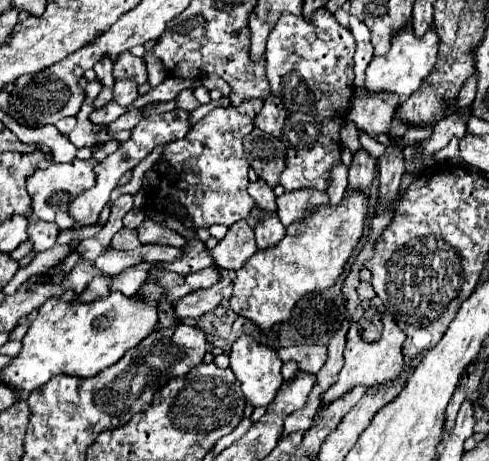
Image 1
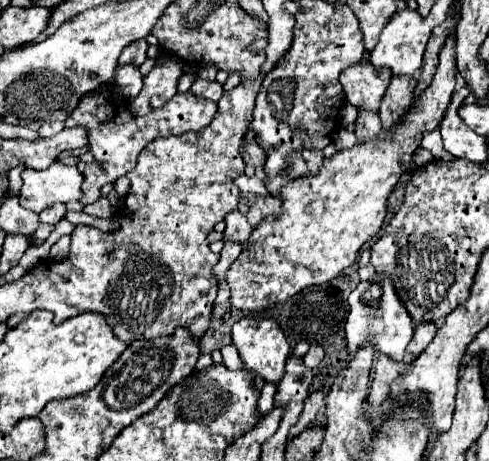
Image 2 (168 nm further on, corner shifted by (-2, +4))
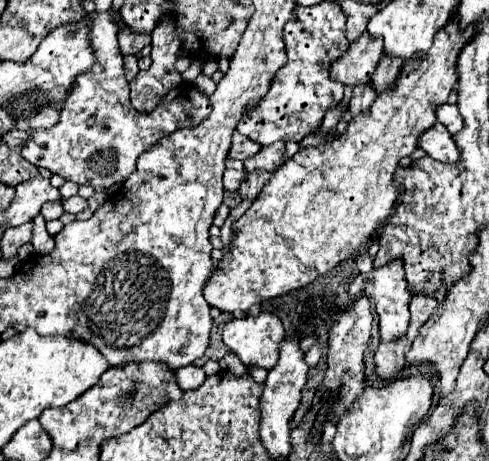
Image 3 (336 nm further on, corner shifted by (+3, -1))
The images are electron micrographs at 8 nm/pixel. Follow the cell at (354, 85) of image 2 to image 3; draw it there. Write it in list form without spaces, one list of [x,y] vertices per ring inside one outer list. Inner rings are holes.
[[[363,32],[353,44],[349,44],[345,56],[341,56],[341,60],[335,60],[331,64],[329,74],[333,80],[351,86],[371,82],[371,76],[381,56],[383,56],[381,40],[373,40],[369,32]]]

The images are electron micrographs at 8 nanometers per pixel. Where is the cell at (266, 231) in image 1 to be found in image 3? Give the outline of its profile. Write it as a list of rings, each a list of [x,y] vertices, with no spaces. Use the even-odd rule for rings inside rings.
[[[247,172],[245,174],[245,180],[243,180],[241,188],[239,188],[241,198],[253,200],[261,192],[261,188],[269,182],[269,178],[271,178],[269,172]]]

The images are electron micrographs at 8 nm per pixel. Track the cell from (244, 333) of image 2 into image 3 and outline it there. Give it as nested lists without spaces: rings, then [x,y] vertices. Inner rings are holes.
[[[273,312],[233,318],[223,328],[225,346],[235,352],[243,364],[271,370],[277,364],[277,350],[285,338],[281,320]]]

